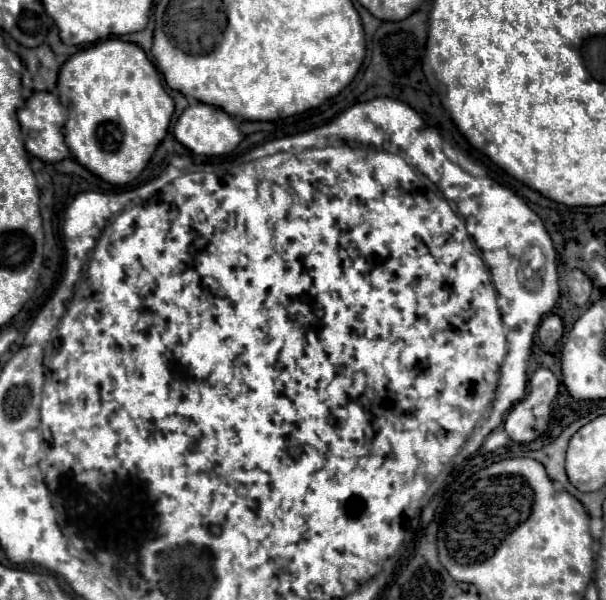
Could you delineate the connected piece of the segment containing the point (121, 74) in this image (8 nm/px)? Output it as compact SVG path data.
M111 37L71 55L61 67L57 91L61 103L69 111L69 121L65 125L67 147L83 167L111 185L125 185L133 181L145 169L157 145L167 135L173 115L173 99L163 89L159 73L147 59L145 51L135 43Z

